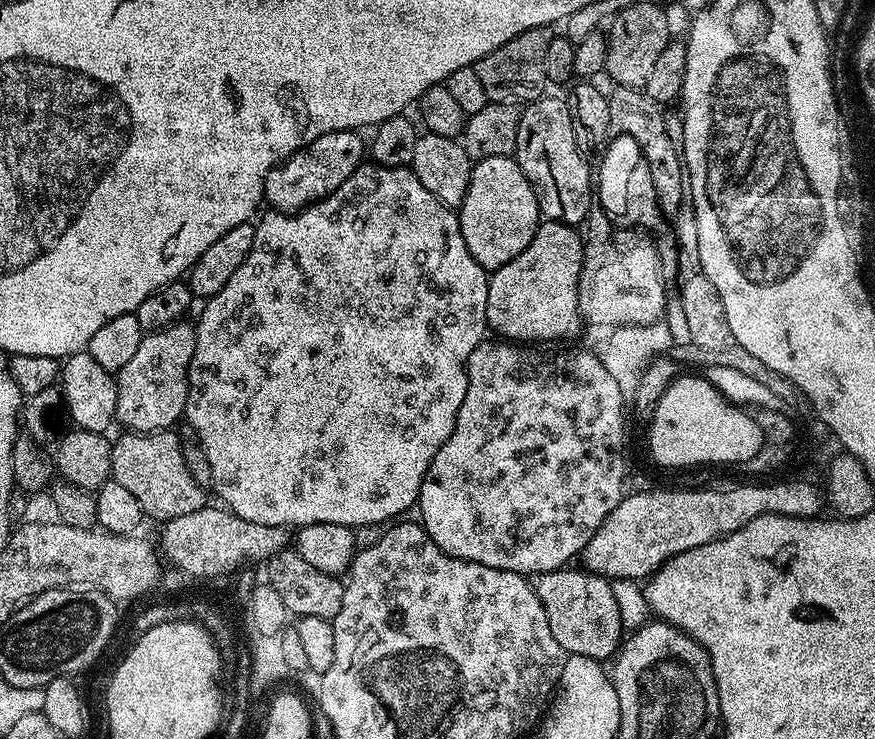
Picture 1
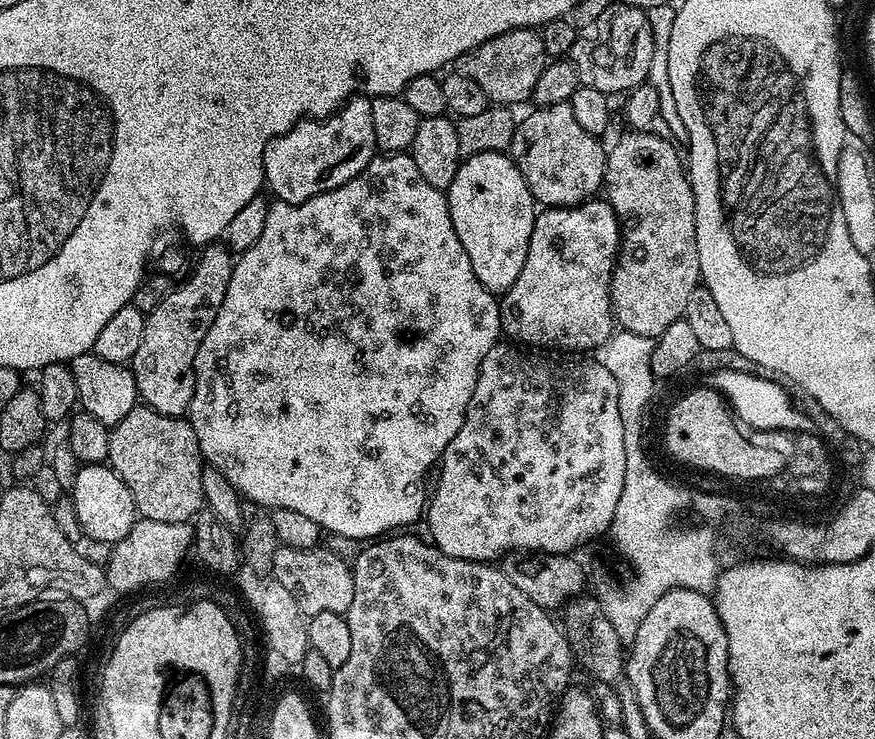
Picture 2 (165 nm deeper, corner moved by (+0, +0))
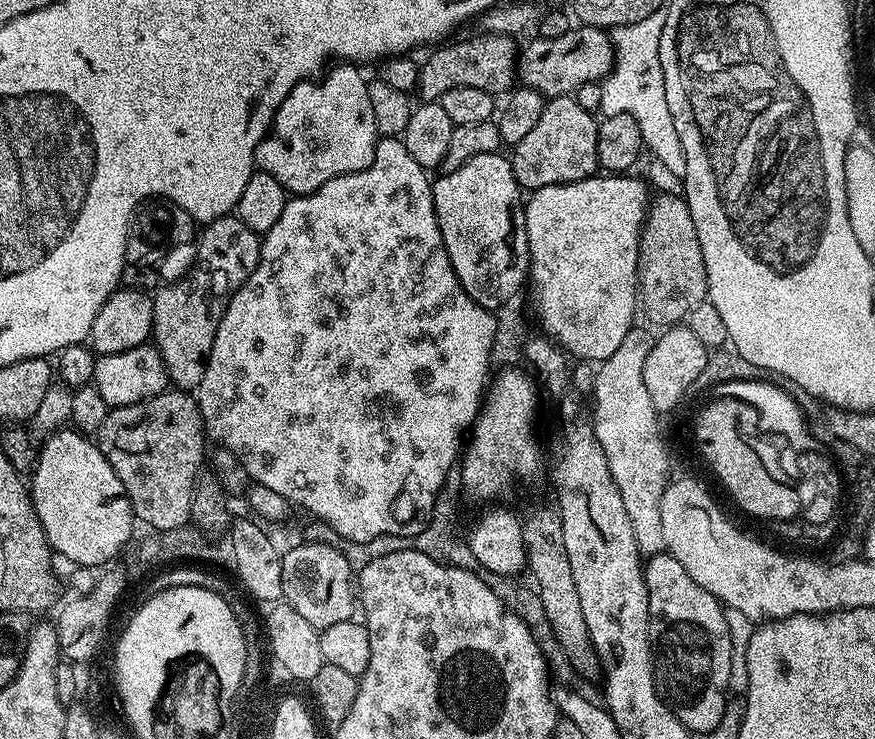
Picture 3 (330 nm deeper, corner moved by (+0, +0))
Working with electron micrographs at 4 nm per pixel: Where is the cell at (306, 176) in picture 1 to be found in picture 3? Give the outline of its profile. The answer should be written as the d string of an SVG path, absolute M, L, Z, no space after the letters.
M340 62L319 78L294 86L278 106L268 135L256 147L255 167L270 178L278 178L292 196L310 194L330 178L361 172L374 162L378 133L370 107L369 81L356 68L355 63Z

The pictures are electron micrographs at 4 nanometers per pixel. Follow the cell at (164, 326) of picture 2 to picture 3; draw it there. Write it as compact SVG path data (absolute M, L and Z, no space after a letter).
M235 214L207 221L199 233L196 261L188 276L177 284L165 283L152 296L154 347L162 354L169 381L177 389L199 389L218 322L222 322L222 314L226 314L232 295L243 286L246 278L250 278L254 266L258 266L260 241L257 232L250 230Z

